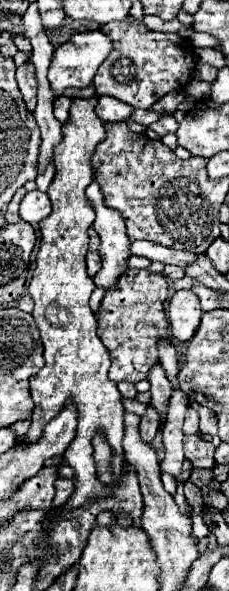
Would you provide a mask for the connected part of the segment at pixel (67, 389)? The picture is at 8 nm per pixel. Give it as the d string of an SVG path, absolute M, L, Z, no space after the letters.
M97 94L91 98L73 98L69 120L63 124L63 140L53 148L55 162L55 178L49 186L49 198L53 202L53 212L39 222L41 230L41 246L37 252L37 266L33 270L29 282L29 294L35 302L33 318L41 332L41 340L45 346L45 366L31 376L31 396L35 402L31 428L25 436L25 442L39 440L45 424L63 410L67 398L75 400L79 412L77 436L65 450L65 462L75 470L75 494L63 506L67 510L77 508L89 500L97 500L111 494L109 486L99 484L97 468L93 460L93 436L97 428L103 430L107 442L115 450L113 458L113 476L119 476L123 462L123 398L115 386L107 378L111 360L109 352L97 336L97 320L89 308L89 296L95 290L93 278L85 268L85 254L89 246L89 226L95 222L95 210L85 196L85 188L93 182L91 156L99 142L105 140L103 120L93 112L97 104Z

